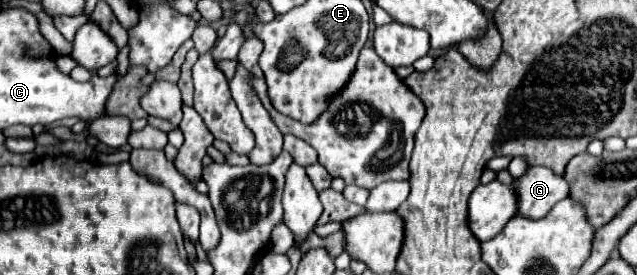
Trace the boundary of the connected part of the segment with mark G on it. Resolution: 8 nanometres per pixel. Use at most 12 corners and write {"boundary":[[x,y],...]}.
{"boundary":[[549,167],[515,179],[519,213],[545,217],[569,197],[569,183]]}

